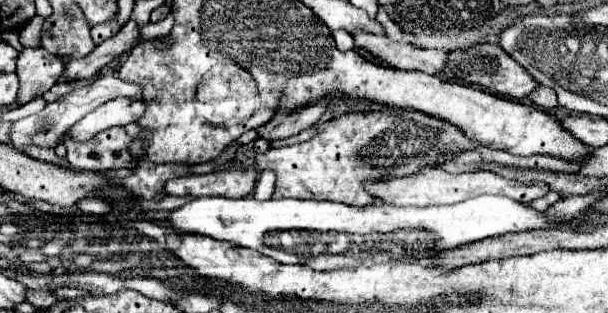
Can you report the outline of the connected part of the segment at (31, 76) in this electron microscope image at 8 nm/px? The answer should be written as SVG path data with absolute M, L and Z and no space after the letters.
M42 45L24 47L18 55L16 73L20 77L20 91L18 91L18 105L24 105L36 97L42 97L64 69L62 59L56 53L46 51Z

